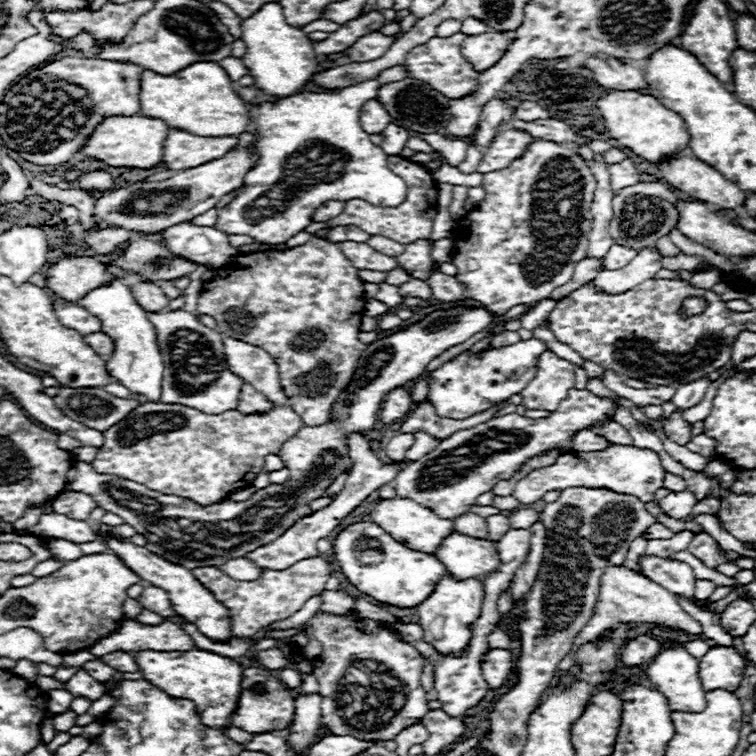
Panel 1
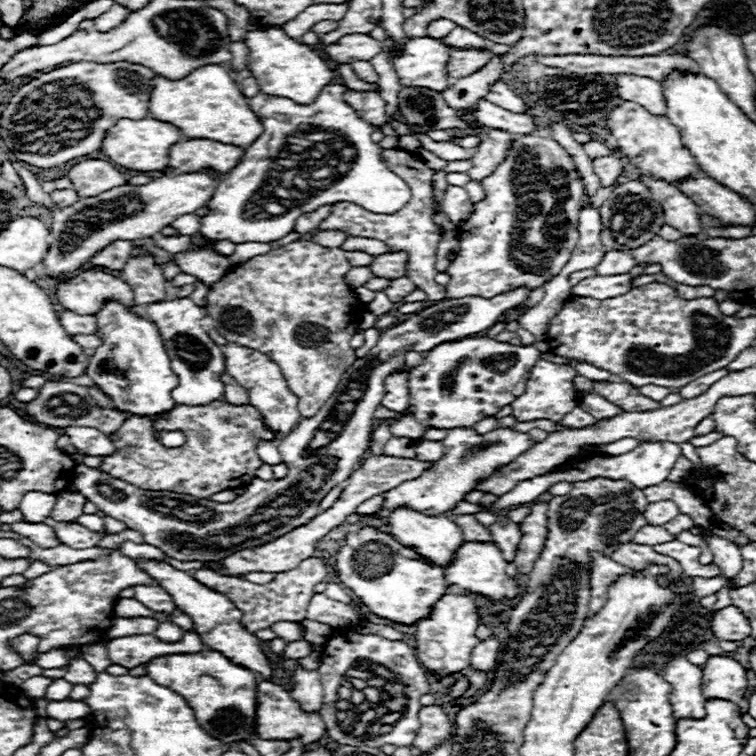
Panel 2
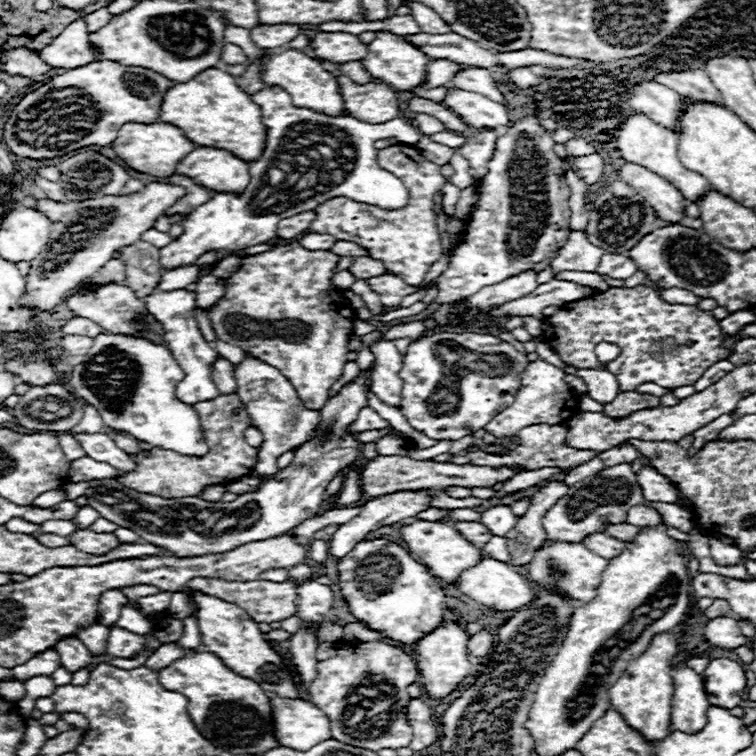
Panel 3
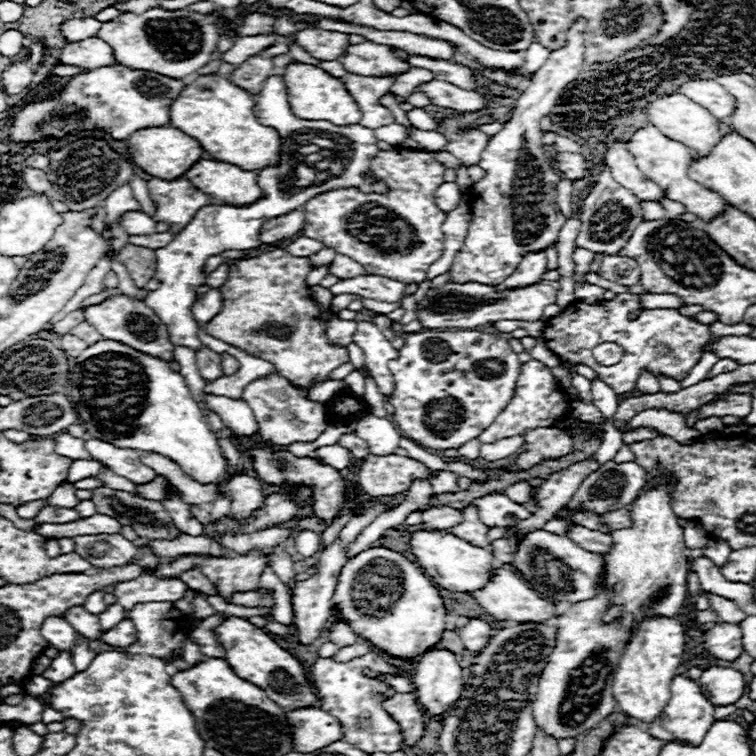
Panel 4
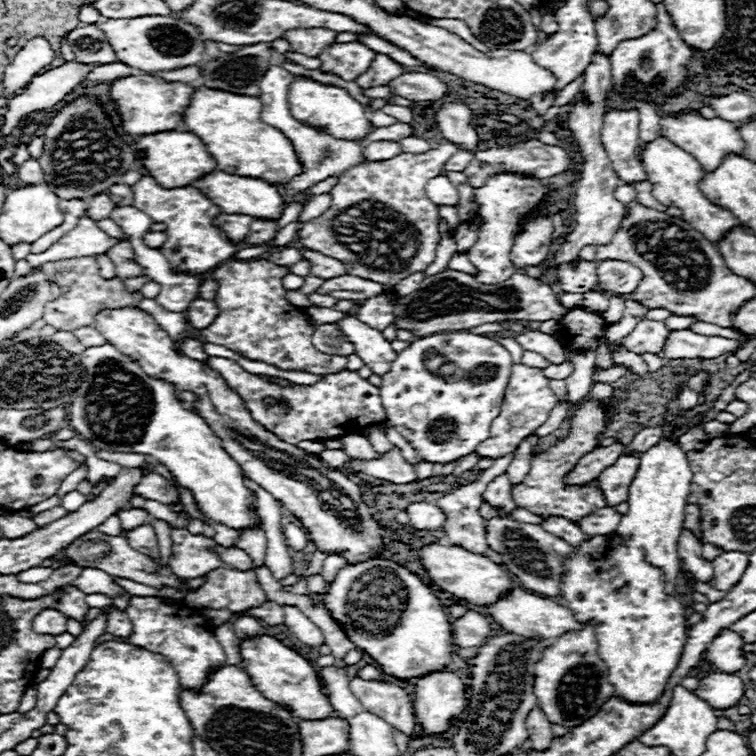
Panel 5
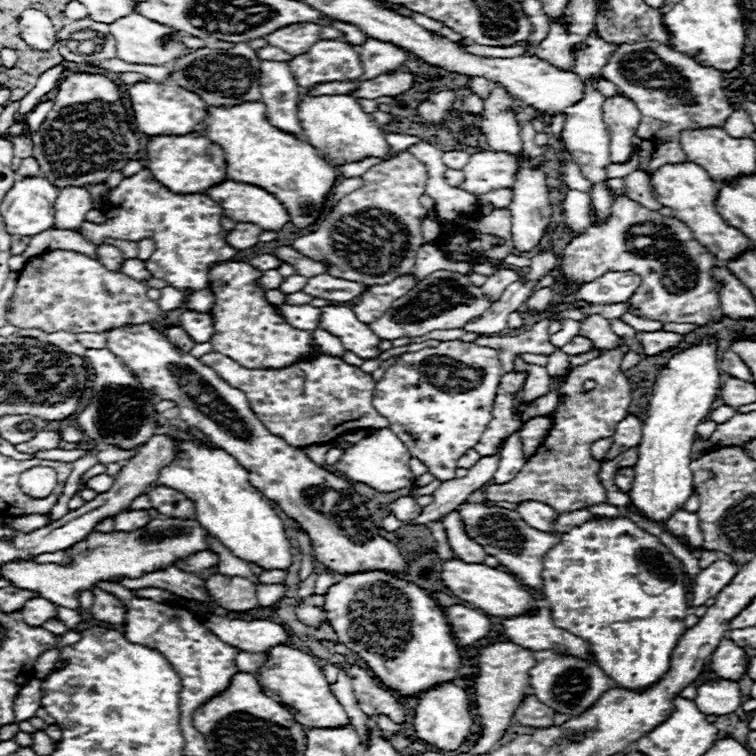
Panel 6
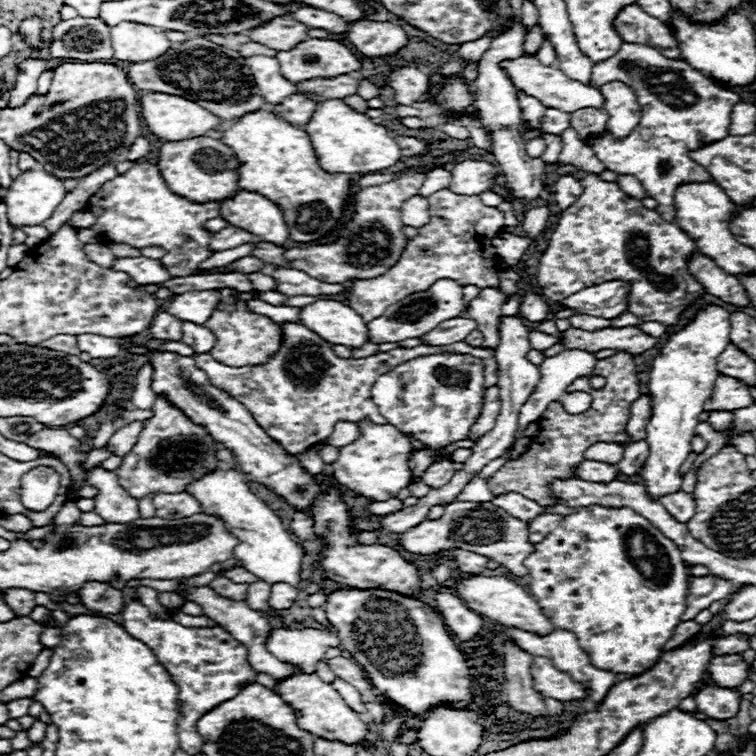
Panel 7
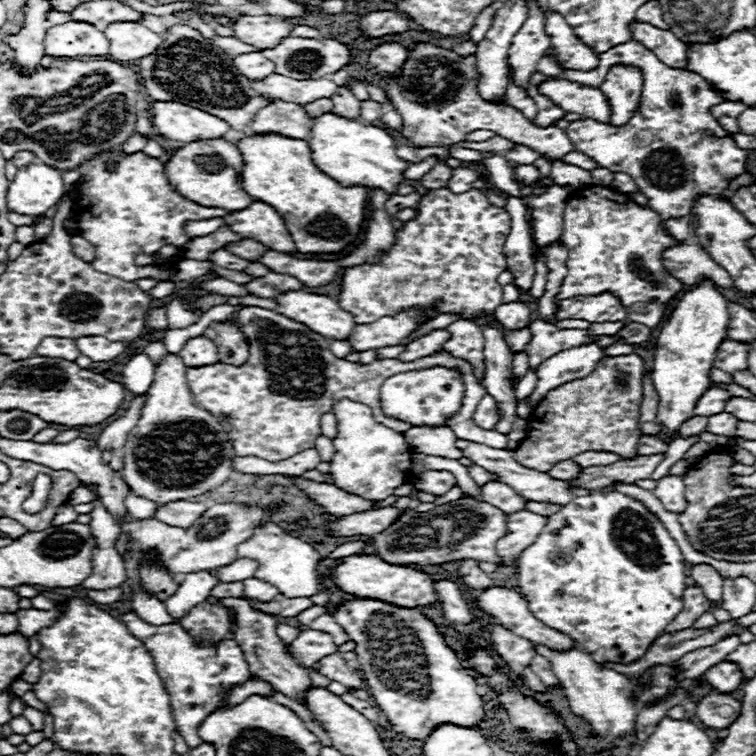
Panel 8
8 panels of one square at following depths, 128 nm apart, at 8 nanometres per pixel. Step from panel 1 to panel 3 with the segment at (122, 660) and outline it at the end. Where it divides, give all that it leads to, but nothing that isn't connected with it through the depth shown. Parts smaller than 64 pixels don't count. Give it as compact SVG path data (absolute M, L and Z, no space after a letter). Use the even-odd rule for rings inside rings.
M188 616L182 620L183 634L180 640L176 642L176 646L180 646L184 652L196 652L200 650L202 642L200 642L200 630L198 630L198 622L194 616ZM110 628L108 636L108 654L112 658L134 658L140 650L144 650L146 638L124 628Z

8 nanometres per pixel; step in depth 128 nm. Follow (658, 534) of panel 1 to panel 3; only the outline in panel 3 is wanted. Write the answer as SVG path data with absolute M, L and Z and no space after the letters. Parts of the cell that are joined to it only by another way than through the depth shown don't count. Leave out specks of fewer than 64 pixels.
M620 524L620 526L610 526L608 532L610 532L614 538L620 538L622 542L632 542L632 540L636 538L636 534L640 532L640 528L630 526L630 524Z

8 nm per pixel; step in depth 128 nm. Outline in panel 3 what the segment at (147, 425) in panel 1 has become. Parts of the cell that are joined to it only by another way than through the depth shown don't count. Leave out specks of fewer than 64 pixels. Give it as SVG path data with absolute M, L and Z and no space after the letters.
M238 394L216 396L212 400L198 402L194 404L194 410L200 416L200 426L204 432L204 442L208 444L208 454L204 454L202 458L188 458L172 450L146 448L142 454L132 456L136 468L126 474L118 472L116 480L138 492L160 494L164 498L186 498L198 496L208 486L228 484L242 476L250 476L258 460L258 450L244 442L244 430L252 426L252 420Z

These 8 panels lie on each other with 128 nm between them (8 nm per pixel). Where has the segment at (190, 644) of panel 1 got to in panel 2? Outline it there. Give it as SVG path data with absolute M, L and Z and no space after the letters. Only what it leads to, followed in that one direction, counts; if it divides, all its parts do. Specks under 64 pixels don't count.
M162 622L156 630L154 636L160 638L162 642L180 642L184 636L184 630L180 626L176 626L174 622Z

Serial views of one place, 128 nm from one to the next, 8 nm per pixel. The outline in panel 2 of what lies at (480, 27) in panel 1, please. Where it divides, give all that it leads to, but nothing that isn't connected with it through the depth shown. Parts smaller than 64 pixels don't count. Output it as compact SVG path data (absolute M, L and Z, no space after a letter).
M456 26L448 36L442 38L444 42L448 42L452 48L464 48L464 46L480 46L480 48L492 48L494 42L482 38L480 34L476 32L470 32L466 28L460 28Z

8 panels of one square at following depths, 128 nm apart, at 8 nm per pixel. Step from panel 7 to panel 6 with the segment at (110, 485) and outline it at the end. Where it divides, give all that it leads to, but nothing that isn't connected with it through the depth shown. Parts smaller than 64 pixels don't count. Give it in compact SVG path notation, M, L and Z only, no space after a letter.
M124 510L114 516L116 530L120 532L134 532L138 528L144 528L150 522L148 512L134 512L134 510Z

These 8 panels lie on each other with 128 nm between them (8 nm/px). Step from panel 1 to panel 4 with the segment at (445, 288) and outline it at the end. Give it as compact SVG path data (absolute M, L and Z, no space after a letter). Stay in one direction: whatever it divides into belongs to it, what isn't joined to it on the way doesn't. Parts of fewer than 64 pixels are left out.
M394 148L376 154L372 172L390 184L392 192L388 196L362 194L352 188L320 194L320 198L312 198L312 202L304 206L306 224L302 234L322 240L340 254L356 258L368 274L384 274L404 284L422 284L430 264L436 262L444 250L440 226L446 220L446 212L434 204L434 192L444 184L444 166L432 152Z

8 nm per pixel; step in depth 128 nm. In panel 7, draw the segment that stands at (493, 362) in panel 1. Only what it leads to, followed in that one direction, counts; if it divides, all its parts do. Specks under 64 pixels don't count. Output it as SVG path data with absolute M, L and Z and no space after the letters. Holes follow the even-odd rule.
M428 354L422 358L414 358L398 364L390 372L382 374L372 386L372 402L376 402L380 414L388 420L388 424L396 426L404 436L416 438L424 444L424 450L440 450L448 444L460 442L468 438L470 428L476 424L482 404L484 404L484 362L470 354ZM440 458L440 460L434 460L430 464L430 468L424 472L422 480L428 486L436 488L436 486L444 486L444 482L450 482L452 476L454 476L454 472L456 472L454 470L454 462L450 458Z

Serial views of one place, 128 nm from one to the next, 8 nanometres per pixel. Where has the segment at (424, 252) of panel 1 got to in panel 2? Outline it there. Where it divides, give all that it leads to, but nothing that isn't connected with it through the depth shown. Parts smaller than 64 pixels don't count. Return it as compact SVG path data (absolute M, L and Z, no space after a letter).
M406 252L382 254L382 256L376 256L376 262L372 262L370 270L376 276L400 278L400 274L406 274L406 262L408 262L408 254Z

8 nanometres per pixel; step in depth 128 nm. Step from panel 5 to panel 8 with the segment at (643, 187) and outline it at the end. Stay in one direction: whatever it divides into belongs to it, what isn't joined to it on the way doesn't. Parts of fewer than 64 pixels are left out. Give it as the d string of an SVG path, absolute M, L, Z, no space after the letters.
M616 172L616 174L614 174L614 180L612 180L612 184L610 184L610 186L612 186L612 188L616 188L616 190L620 190L620 192L626 192L626 194L638 192L636 182L634 182L628 174L620 174L620 172Z

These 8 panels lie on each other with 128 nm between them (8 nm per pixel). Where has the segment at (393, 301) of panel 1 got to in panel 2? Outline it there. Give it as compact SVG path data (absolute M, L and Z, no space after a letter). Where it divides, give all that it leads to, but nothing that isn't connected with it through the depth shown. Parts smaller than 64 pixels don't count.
M382 290L382 292L376 292L376 298L368 304L368 312L376 314L376 316L386 314L386 312L390 312L392 308L394 308L394 302L390 302L390 298L386 296L384 290Z

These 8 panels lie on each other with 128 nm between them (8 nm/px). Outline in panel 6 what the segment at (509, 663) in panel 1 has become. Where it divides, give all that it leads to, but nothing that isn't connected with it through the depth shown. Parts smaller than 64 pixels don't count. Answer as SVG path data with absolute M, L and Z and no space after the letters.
M454 604L454 606L446 608L444 612L452 626L454 640L458 646L470 646L470 644L486 638L490 632L490 618L478 608Z

